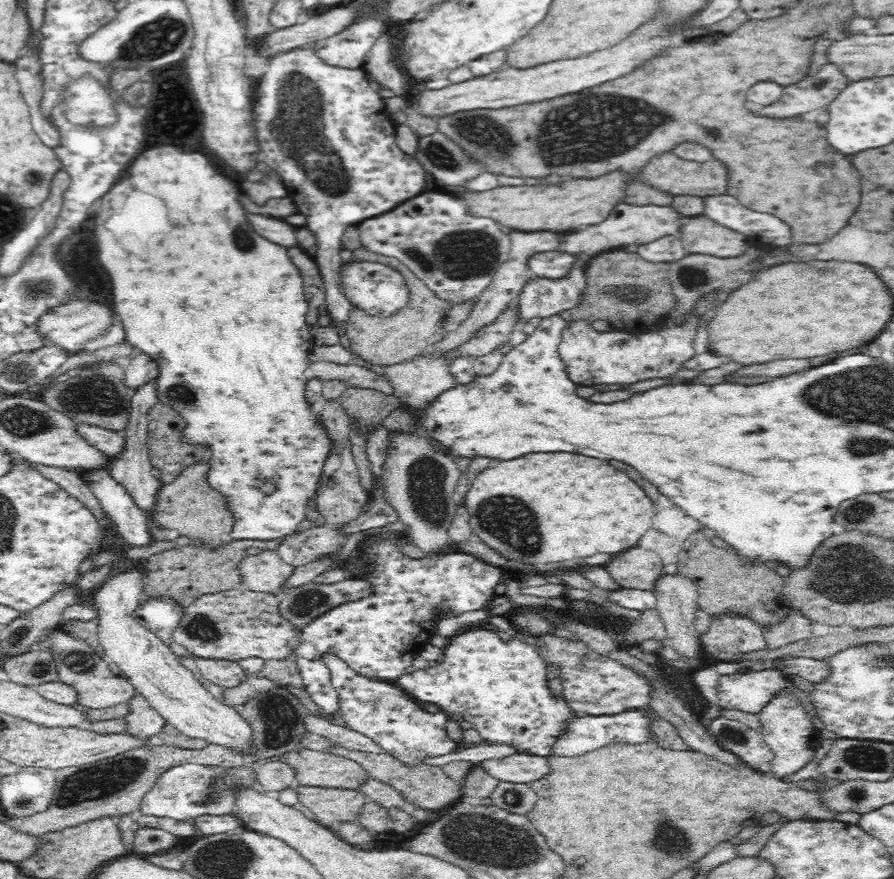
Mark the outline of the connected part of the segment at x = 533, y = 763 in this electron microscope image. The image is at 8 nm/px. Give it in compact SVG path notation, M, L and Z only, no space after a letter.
M515 753L511 756L480 760L475 766L502 782L527 784L548 774L544 757L529 753Z

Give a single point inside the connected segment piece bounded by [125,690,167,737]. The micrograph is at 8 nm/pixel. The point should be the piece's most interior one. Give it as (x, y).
(143, 720)

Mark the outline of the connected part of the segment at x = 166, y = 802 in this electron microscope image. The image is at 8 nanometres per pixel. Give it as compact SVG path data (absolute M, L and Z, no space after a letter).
M184 763L172 766L158 775L151 788L138 802L138 814L166 816L178 821L194 821L201 816L236 815L238 795L244 789L254 789L262 794L265 788L255 779L255 766L224 767Z

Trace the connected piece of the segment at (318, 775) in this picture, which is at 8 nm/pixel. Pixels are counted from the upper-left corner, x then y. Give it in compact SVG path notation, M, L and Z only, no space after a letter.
M299 747L280 758L295 768L298 785L356 790L366 784L368 772L354 760L331 752Z

